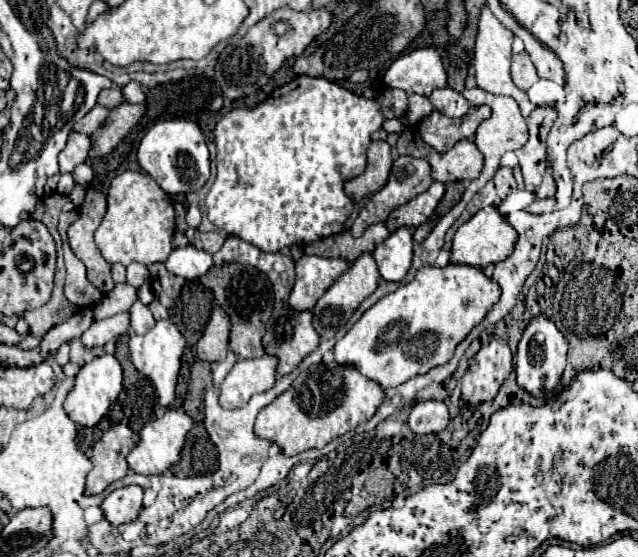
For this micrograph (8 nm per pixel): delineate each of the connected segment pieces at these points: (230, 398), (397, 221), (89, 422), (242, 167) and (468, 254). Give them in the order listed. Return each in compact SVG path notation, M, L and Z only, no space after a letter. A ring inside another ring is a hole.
M263 355L259 359L239 359L219 387L219 405L237 409L247 405L251 395L263 393L275 383L277 357Z
M435 181L425 193L417 195L409 203L405 203L405 205L397 207L395 211L391 211L391 215L385 221L389 233L395 233L399 227L417 227L417 225L425 223L427 217L435 211L435 207L437 207L439 199L443 197L443 193L445 193L445 185Z
M107 353L99 355L79 369L79 373L75 375L75 385L69 391L69 395L63 403L63 409L75 423L93 427L107 415L111 403L117 399L117 395L121 391L121 385L123 385L123 369L121 369L119 361Z
M297 75L293 81L289 81L283 87L277 87L275 93L271 97L267 97L267 101L263 101L261 105L257 105L255 109L231 109L229 113L225 113L221 117L221 121L215 127L215 145L217 145L217 177L213 181L213 187L207 193L205 205L207 205L207 217L209 221L217 227L223 229L227 235L235 235L251 245L255 245L259 251L283 251L291 245L303 247L307 243L313 243L321 237L329 237L333 233L339 233L343 229L343 223L347 221L349 213L351 213L351 199L345 195L343 191L343 181L359 175L365 171L367 165L367 157L365 151L371 143L371 135L381 127L381 123L385 121L381 107L377 103L377 99L365 99L361 95L351 93L345 87L339 87L337 83L325 79L325 77L309 77L309 75Z
M481 209L455 231L451 245L451 263L475 265L475 267L487 267L499 263L509 257L515 241L517 231L501 217L501 213L497 213L497 209Z

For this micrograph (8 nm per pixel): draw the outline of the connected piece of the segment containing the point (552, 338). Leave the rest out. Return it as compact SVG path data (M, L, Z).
M545 315L533 317L523 331L523 337L521 337L519 349L517 349L517 369L515 369L517 383L523 389L527 389L531 395L541 397L543 393L551 391L559 383L561 373L565 369L565 357L567 357L565 335Z

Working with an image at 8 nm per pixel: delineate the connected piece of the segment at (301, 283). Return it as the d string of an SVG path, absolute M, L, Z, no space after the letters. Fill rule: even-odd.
M303 255L297 259L297 281L289 295L289 305L295 311L313 309L317 299L341 273L345 273L345 269L349 269L347 261Z

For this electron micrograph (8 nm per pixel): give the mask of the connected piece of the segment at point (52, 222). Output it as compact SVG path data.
M53 193L53 195L45 197L45 199L41 201L41 205L37 207L37 211L33 213L33 219L35 219L35 221L41 221L41 223L49 229L49 233L51 233L55 239L59 239L59 233L57 233L57 221L59 221L61 207L63 207L65 201L67 201L65 195Z

